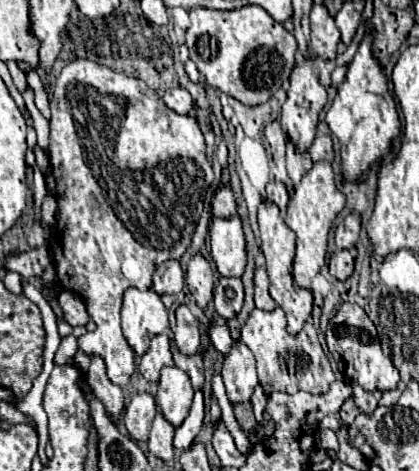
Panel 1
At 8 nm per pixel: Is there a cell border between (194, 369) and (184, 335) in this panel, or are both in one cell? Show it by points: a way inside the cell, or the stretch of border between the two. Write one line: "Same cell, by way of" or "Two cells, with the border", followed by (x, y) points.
Two cells, with the border (172, 341), (176, 344), (178, 351), (181, 351), (184, 355), (192, 356), (200, 352)

